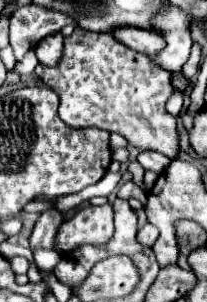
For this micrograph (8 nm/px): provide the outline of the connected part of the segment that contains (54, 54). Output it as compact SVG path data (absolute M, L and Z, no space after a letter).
M50 35L40 41L40 63L46 67L54 67L58 59L62 57L62 47L64 47L64 35Z

